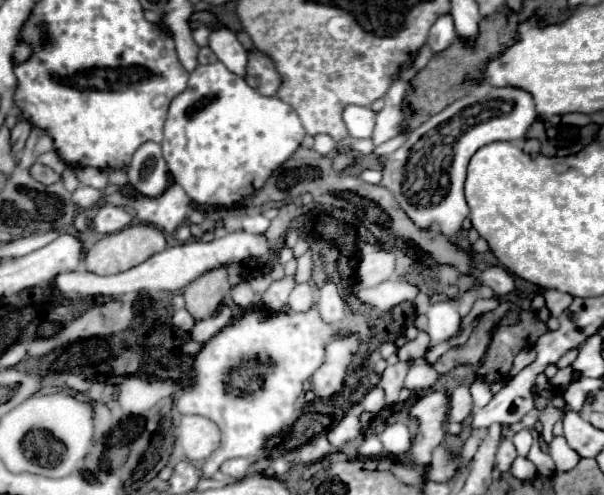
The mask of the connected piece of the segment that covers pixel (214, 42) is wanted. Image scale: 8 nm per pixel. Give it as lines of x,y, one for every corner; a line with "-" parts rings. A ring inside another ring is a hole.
217,27
209,35
209,47
217,55
217,59
233,73
245,77
245,65
247,65
247,51
237,41
235,33
227,27

